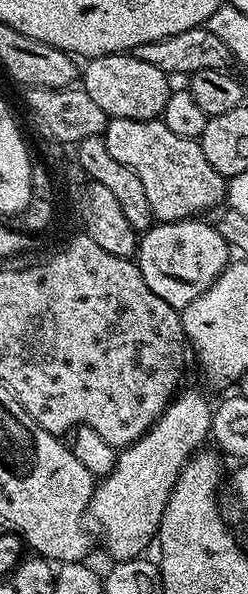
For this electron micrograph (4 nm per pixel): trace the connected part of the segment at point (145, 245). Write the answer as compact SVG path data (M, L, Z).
M203 219L155 223L137 241L137 264L149 291L178 310L193 303L221 275L229 264L227 253L226 239Z

